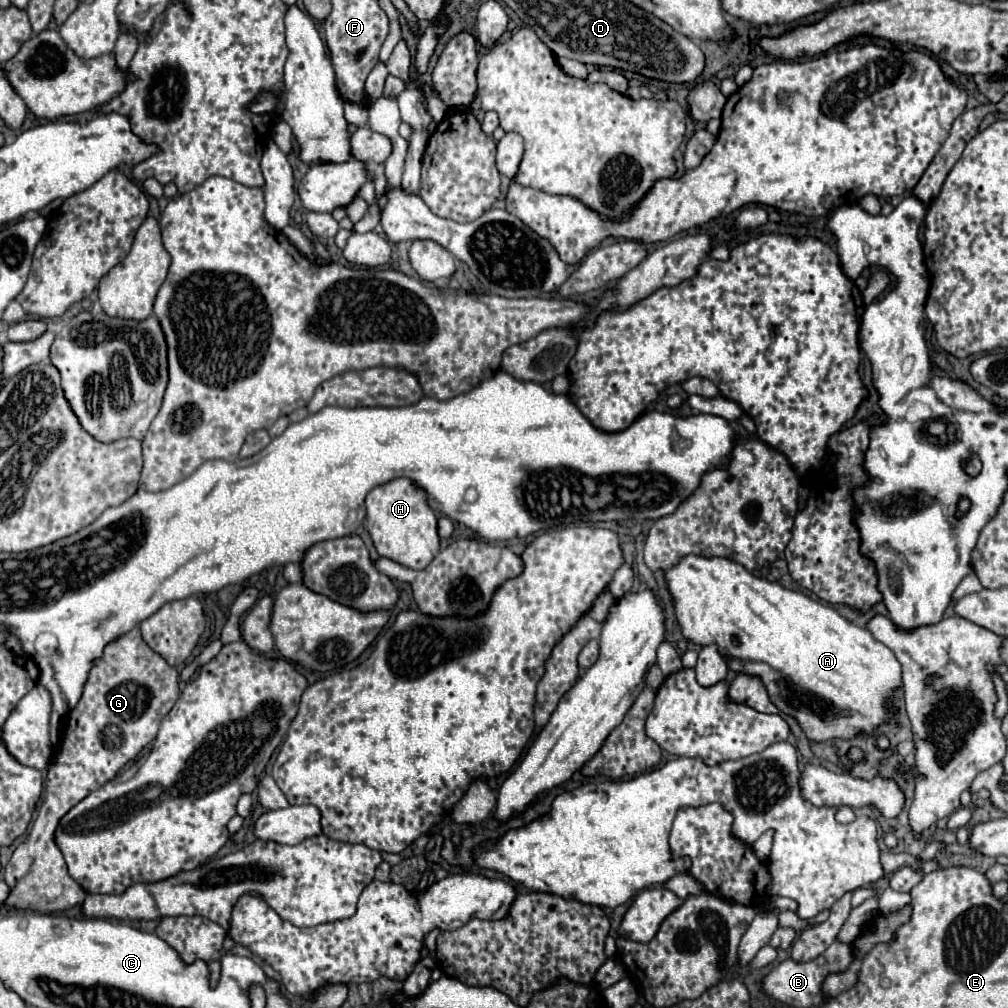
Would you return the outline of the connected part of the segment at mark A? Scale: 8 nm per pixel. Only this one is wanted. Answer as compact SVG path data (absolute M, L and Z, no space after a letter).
M688 554L664 572L666 588L674 602L674 614L686 640L706 646L718 644L734 672L760 676L772 702L782 714L794 716L812 742L852 738L858 732L870 734L890 718L886 698L902 686L902 668L890 648L878 642L868 630L854 626L834 608L808 598L802 592L786 590L776 582L762 580L730 558L706 558Z

